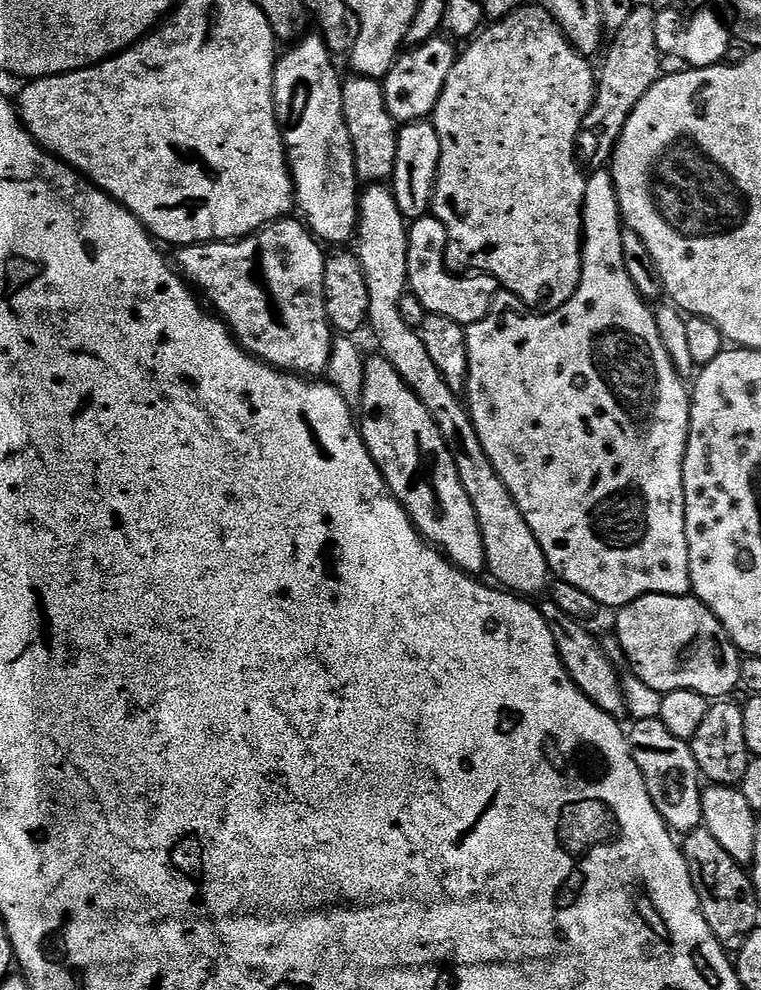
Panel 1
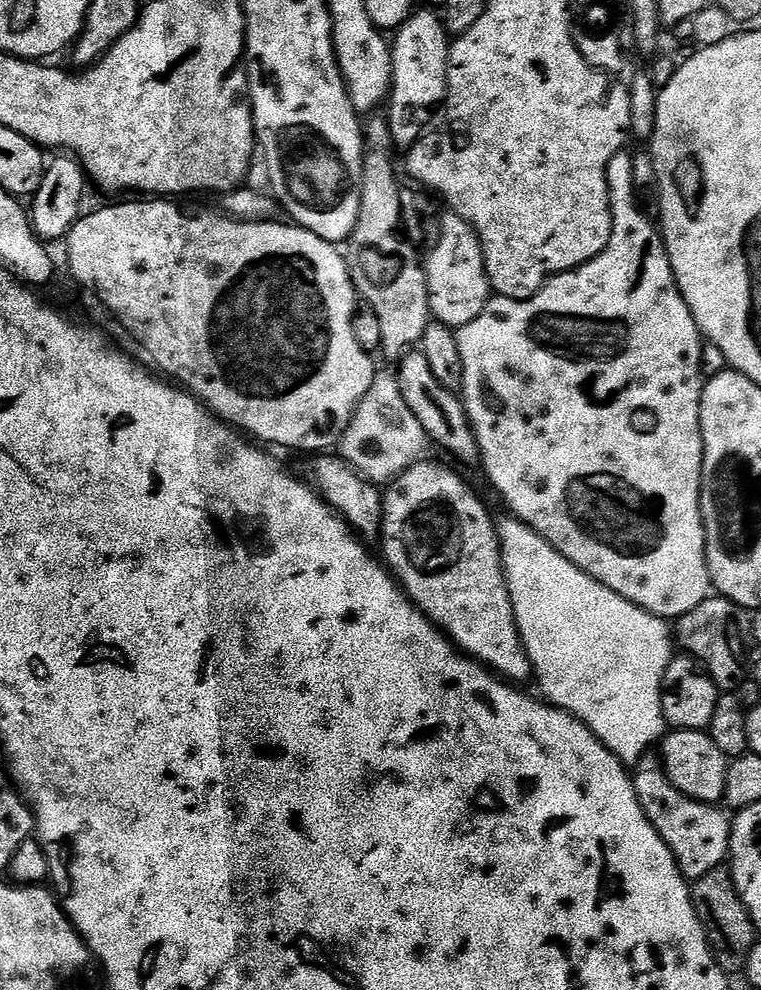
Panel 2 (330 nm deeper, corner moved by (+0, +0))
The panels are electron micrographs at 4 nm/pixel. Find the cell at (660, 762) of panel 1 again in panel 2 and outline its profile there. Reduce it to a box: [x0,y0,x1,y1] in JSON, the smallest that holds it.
[631,754,732,881]

